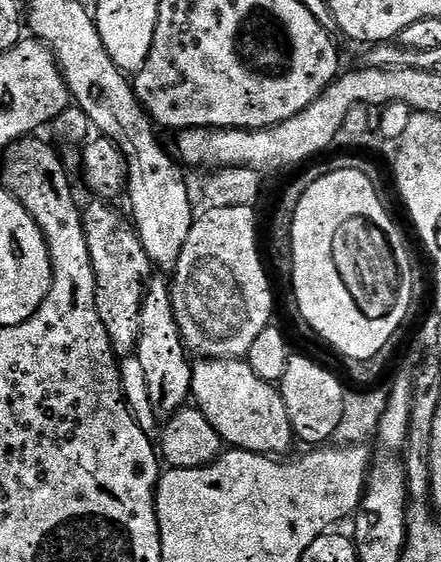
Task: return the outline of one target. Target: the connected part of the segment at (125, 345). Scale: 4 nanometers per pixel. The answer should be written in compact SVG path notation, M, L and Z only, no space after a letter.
M106 201L91 202L81 213L94 268L94 304L116 357L130 357L135 352L136 342L140 338L141 304L146 285L151 281L155 268L134 230L134 225L109 207L112 205Z

